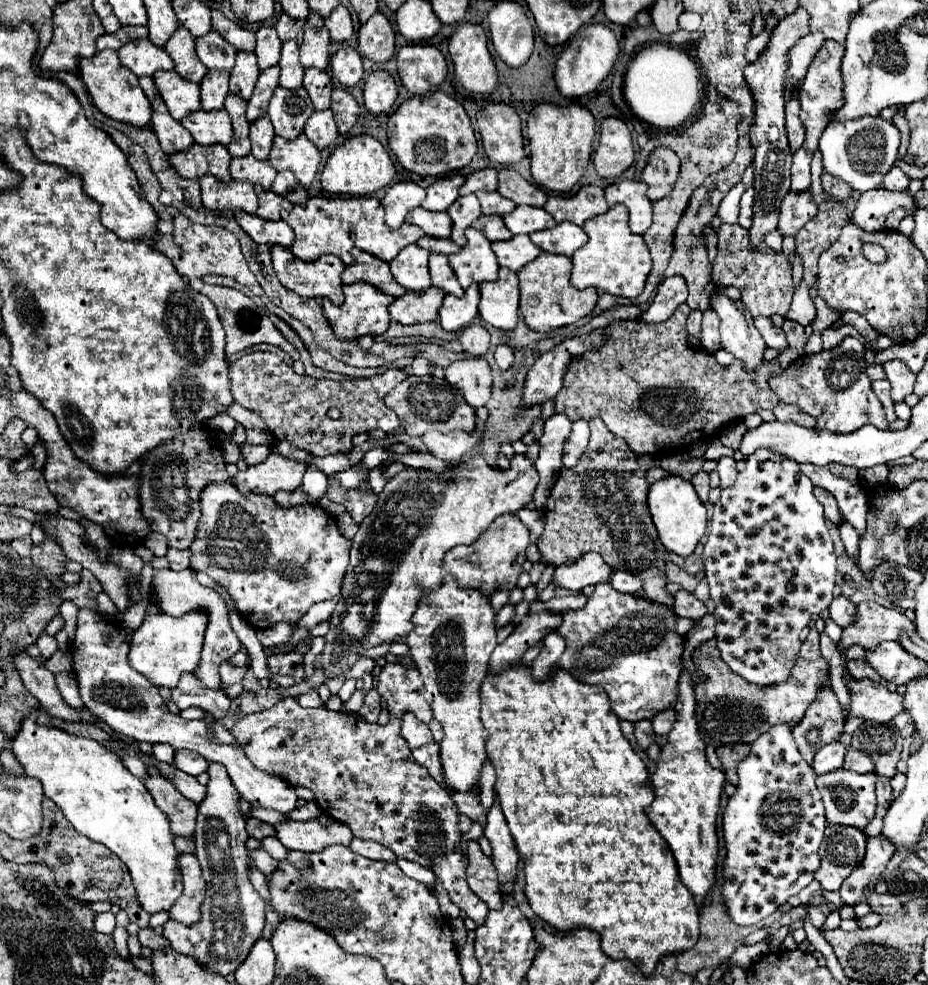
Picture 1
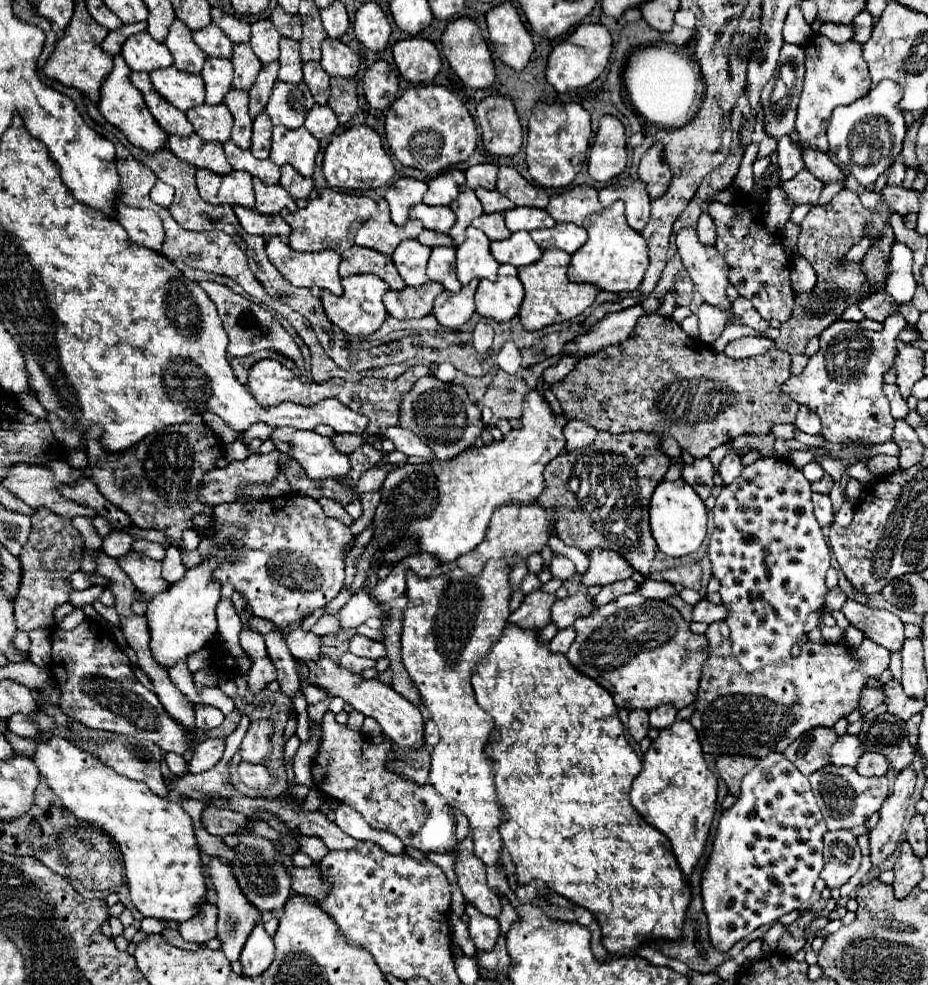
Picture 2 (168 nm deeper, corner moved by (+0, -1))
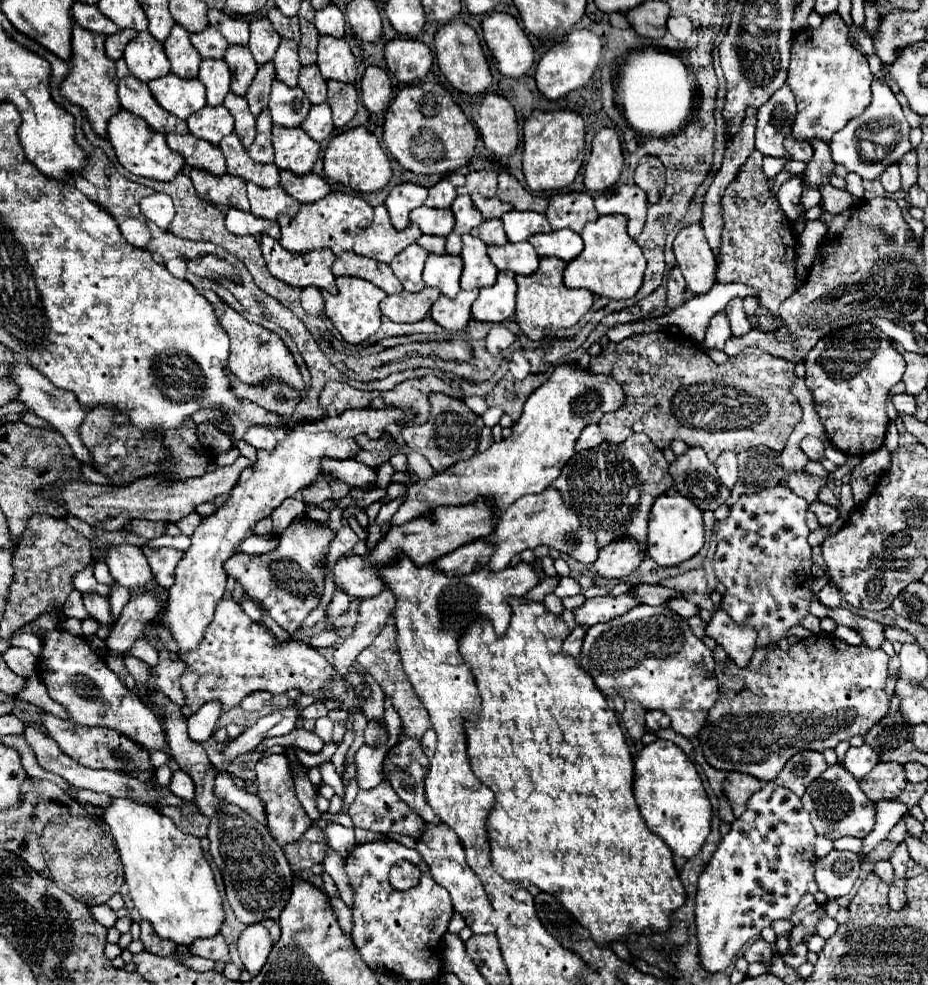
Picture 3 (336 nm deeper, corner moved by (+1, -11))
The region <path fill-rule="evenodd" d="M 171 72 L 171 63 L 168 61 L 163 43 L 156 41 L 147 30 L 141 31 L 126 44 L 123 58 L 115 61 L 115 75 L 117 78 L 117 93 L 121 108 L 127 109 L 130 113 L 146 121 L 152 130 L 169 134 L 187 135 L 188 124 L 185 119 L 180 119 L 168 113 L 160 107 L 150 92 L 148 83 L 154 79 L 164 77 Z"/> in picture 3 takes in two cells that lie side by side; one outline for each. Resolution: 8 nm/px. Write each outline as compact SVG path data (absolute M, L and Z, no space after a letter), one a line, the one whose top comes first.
M147 30L139 32L126 44L123 61L134 77L146 83L171 72L163 43L156 41Z
M123 58L115 61L115 75L121 108L140 117L152 130L163 133L164 136L188 134L186 120L175 117L160 107L150 92L148 83L134 77Z

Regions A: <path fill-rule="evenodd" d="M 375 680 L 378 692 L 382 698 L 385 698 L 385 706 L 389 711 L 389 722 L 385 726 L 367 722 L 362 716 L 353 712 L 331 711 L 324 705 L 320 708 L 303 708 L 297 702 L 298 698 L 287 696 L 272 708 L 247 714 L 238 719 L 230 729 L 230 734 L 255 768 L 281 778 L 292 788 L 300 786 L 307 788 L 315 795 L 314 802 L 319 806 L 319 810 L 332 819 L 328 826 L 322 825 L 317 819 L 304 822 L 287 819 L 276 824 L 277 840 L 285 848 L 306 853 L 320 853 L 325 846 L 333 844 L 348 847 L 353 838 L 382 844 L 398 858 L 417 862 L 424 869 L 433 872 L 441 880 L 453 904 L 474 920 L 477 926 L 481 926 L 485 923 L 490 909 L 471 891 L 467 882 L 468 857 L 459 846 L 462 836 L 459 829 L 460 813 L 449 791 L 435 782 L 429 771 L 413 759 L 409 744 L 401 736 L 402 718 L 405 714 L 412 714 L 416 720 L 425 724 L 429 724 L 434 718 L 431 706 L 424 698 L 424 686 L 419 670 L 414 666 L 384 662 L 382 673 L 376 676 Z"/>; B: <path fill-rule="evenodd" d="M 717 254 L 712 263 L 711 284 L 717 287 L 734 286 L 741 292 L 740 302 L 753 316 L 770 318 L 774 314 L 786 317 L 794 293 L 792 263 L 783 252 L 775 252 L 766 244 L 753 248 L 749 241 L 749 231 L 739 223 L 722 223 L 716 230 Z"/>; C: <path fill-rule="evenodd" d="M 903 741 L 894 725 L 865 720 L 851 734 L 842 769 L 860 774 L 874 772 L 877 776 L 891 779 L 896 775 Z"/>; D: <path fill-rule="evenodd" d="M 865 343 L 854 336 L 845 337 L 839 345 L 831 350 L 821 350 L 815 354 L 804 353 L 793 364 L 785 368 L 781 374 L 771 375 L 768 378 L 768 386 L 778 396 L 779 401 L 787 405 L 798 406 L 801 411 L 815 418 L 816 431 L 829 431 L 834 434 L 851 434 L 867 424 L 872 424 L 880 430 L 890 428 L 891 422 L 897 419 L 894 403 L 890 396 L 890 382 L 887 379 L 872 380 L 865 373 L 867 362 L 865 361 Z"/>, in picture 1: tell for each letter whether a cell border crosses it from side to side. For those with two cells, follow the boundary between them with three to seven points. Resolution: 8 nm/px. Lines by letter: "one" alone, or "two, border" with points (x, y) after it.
A: two, border (332, 821), (344, 823), (354, 837)
B: one
C: two, border (849, 748), (866, 753), (872, 761), (874, 771)
D: two, border (872, 382), (871, 389), (882, 405), (885, 417), (890, 422)

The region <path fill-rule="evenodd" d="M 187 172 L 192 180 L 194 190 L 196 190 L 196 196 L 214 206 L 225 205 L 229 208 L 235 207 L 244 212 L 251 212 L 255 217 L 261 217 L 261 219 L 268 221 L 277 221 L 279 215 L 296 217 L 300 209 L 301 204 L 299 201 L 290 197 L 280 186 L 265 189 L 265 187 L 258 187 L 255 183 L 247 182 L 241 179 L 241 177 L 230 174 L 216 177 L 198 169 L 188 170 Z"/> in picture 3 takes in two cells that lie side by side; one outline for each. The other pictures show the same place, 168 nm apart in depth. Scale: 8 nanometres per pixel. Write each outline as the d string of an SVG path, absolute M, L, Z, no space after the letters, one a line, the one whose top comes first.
M198 169L188 170L190 179L196 190L196 196L214 206L241 209L251 212L251 205L247 197L247 181L241 177L226 174L223 177L209 175Z
M247 182L247 197L252 215L268 221L277 221L279 215L296 217L301 205L280 186L265 189Z

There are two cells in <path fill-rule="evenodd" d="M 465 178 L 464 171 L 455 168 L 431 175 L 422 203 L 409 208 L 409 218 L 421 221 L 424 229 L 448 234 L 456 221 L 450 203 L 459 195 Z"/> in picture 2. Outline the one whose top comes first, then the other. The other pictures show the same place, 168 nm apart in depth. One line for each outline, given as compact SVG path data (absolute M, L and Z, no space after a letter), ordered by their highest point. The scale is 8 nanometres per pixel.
M455 168L445 170L441 174L431 175L427 181L428 188L422 203L432 206L450 206L450 203L459 195L465 178L464 171Z
M418 203L409 208L409 218L418 219L423 223L424 229L449 233L456 221L455 212L450 206L432 206Z

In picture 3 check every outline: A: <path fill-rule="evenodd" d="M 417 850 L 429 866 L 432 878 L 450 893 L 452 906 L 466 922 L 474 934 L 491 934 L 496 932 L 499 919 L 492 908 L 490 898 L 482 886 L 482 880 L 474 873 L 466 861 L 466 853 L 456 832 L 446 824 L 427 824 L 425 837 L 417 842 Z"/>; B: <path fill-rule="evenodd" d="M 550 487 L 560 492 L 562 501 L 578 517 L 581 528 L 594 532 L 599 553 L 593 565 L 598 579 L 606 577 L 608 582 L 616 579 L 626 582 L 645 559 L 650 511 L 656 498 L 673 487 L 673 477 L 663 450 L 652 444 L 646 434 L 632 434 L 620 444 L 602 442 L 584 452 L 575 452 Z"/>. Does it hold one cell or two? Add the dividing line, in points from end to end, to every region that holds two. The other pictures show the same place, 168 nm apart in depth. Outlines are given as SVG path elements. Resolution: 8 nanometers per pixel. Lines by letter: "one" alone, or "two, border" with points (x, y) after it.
A: one
B: two, border (599, 550), (614, 540), (629, 538), (644, 552)

